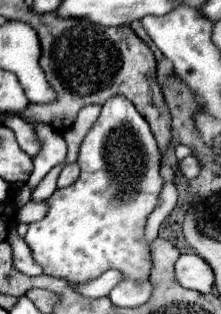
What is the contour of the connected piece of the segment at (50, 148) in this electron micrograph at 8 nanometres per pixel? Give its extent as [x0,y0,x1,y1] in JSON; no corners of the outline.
[28,124,66,188]

